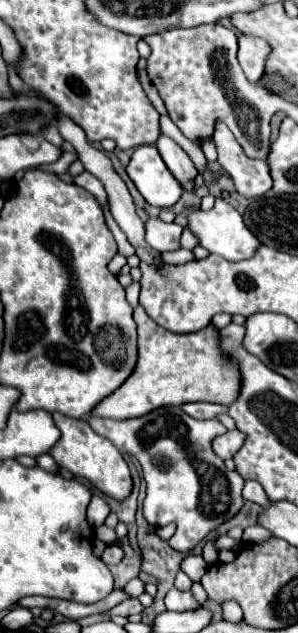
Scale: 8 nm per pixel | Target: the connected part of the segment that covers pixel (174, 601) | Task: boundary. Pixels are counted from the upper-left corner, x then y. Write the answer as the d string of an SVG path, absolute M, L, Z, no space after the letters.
M171 589L171 593L167 593L167 609L169 611L189 611L189 609L195 609L199 607L197 601L193 599L191 591L177 591L177 589Z

